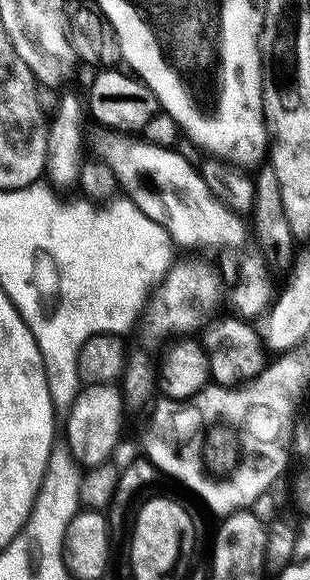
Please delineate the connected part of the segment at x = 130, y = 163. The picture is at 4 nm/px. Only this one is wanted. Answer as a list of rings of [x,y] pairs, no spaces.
[[[96,127],[93,133],[91,130],[90,149],[91,145],[93,151],[96,152],[93,153],[95,160],[101,161],[113,169],[113,173],[119,181],[119,188],[128,192],[125,193],[127,200],[133,201],[138,207],[138,211],[142,211],[142,215],[154,219],[162,228],[166,229],[177,246],[196,244],[221,246],[220,237],[224,237],[224,233],[220,233],[220,229],[216,229],[216,225],[212,225],[212,221],[208,221],[208,217],[212,217],[212,213],[216,213],[216,202],[220,198],[211,193],[201,170],[196,165],[192,166],[182,154],[176,153],[175,148],[154,147],[154,143],[145,141],[139,136],[105,127]]]

